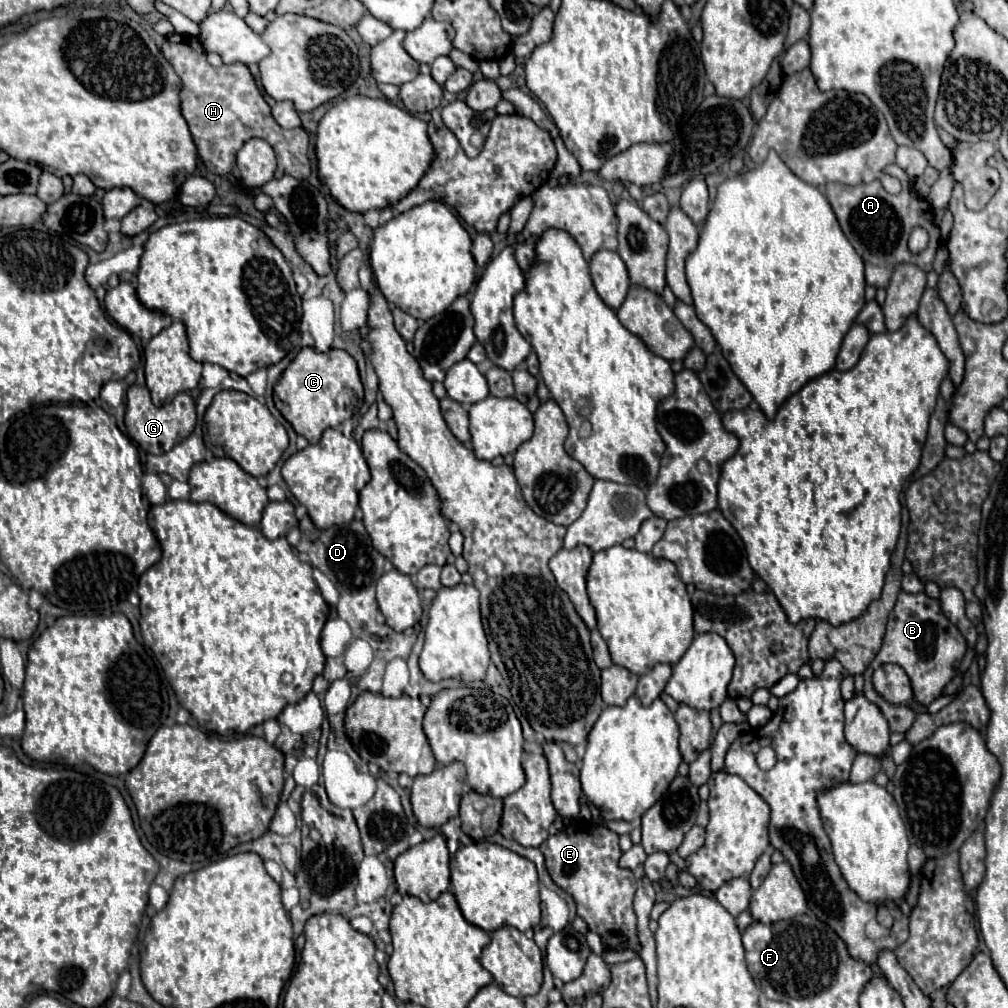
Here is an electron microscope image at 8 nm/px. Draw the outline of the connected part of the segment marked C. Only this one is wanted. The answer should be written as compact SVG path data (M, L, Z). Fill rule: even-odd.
M306 347L282 373L274 387L274 403L298 435L304 435L310 443L318 443L328 427L338 427L360 411L364 403L364 387L358 375L358 365L342 349L318 353L312 347Z

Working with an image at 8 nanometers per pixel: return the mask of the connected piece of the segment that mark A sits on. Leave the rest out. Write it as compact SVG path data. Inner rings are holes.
M888 165L886 173L900 179L902 191L898 195L890 195L880 181L872 181L868 185L856 185L856 187L848 187L842 183L826 185L826 199L832 205L844 235L848 237L856 253L864 259L866 283L882 289L888 287L890 275L894 273L894 267L898 267L898 263L914 263L928 273L932 269L932 259L936 255L936 247L940 241L940 229L934 225L932 207L922 197L912 195L910 177L906 175L906 171L900 169L898 165ZM914 227L924 227L930 233L930 245L920 255L912 255L906 245L908 235Z

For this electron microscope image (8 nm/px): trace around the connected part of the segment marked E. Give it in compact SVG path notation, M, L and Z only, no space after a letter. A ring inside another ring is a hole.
M574 821L568 827L564 827L564 831L548 837L546 843L542 843L540 851L544 853L546 869L548 869L550 877L554 875L552 881L558 887L562 887L566 893L572 895L572 899L576 903L576 913L588 923L590 931L594 931L602 937L604 947L612 949L612 951L632 949L632 951L640 953L642 945L640 945L638 929L636 929L636 913L632 909L632 901L634 901L634 893L636 893L636 877L630 869L622 869L618 864L620 855L622 855L619 847L619 836L608 831L602 825Z

